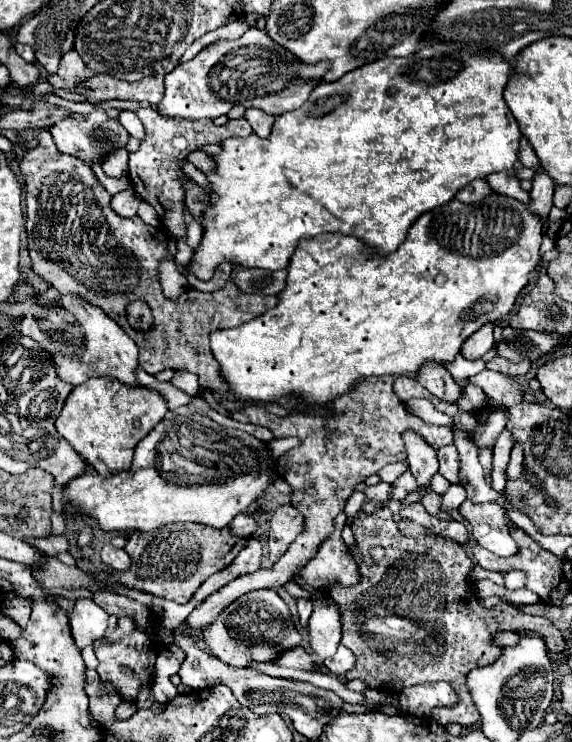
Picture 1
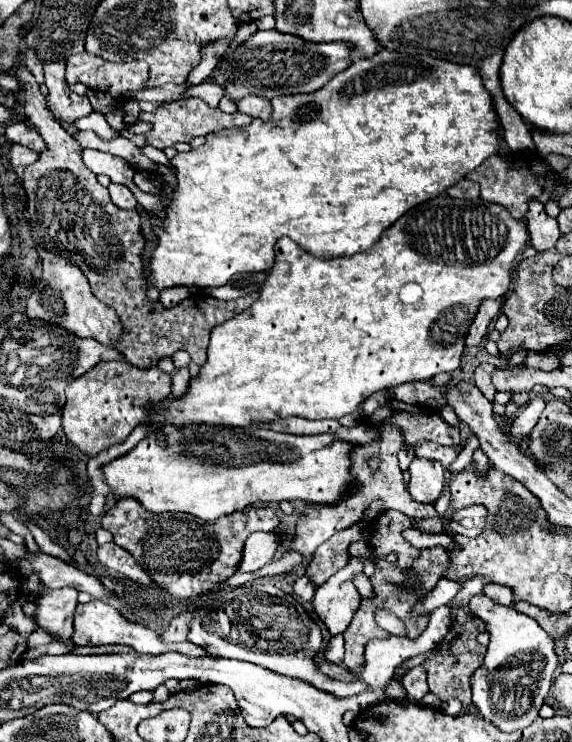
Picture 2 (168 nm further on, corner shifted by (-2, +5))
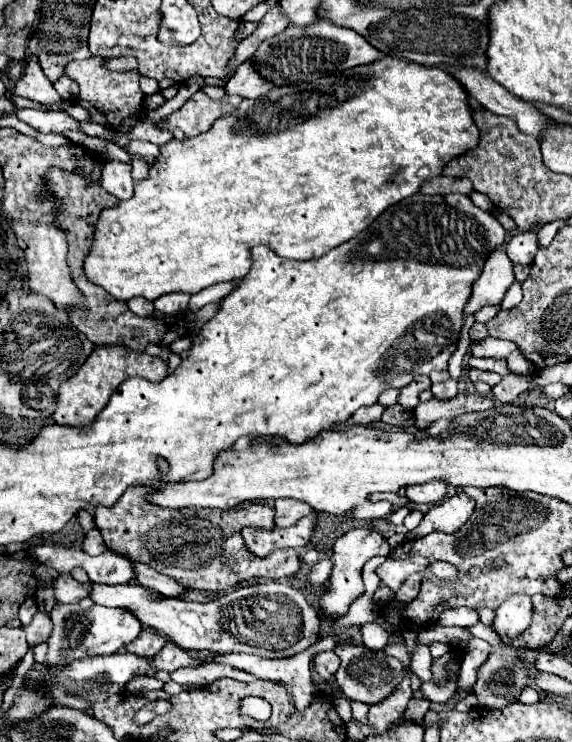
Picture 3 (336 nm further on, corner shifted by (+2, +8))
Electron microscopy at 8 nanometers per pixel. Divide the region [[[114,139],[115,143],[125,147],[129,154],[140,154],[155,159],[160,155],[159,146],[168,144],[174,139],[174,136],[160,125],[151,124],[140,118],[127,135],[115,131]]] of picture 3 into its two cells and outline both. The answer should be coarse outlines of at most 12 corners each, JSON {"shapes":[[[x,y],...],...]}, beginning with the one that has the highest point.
{"shapes":[[[140,118],[127,135],[115,131],[115,143],[143,140],[163,146],[173,140],[169,130]],[[132,140],[125,149],[155,159],[160,155],[157,144]]]}

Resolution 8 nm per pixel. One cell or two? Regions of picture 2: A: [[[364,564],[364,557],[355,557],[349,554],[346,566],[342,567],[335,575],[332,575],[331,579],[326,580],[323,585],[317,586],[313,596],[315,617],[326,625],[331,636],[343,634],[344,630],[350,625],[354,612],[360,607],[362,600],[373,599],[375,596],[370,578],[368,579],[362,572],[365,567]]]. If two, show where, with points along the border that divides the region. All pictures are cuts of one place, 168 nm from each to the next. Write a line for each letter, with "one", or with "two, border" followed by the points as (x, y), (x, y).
A: two, border (362, 572), (358, 573), (353, 581), (355, 589), (362, 599)

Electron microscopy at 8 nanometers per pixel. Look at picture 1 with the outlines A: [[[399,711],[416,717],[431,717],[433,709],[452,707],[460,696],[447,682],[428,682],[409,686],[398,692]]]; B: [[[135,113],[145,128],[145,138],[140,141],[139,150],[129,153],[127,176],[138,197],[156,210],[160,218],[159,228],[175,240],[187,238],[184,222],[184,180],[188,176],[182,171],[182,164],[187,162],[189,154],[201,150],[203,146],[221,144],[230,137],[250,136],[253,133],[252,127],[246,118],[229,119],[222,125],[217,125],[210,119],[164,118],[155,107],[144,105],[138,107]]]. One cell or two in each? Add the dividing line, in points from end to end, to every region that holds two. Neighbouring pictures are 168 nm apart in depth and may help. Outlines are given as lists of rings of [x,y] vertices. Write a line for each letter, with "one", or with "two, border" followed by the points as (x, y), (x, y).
A: one
B: one

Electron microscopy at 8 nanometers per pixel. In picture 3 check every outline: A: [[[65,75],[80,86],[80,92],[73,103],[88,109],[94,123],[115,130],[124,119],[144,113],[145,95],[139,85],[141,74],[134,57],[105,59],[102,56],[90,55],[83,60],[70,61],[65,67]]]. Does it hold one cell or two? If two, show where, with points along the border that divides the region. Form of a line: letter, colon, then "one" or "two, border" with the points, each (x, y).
A: two, border (107, 59), (106, 64), (110, 68), (118, 70), (126, 68), (138, 69)

